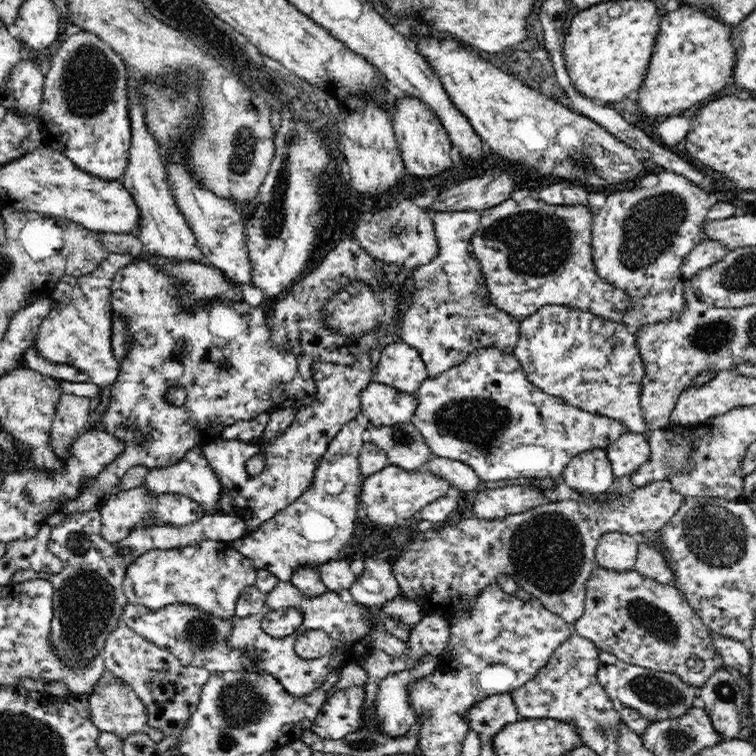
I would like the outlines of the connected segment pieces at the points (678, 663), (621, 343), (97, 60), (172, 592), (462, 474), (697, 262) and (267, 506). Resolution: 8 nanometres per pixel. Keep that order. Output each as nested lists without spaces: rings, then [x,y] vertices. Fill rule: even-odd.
[[[595,568],[586,582],[584,614],[574,625],[574,632],[593,642],[600,651],[613,653],[628,664],[652,668],[660,672],[674,672],[697,690],[705,686],[716,670],[724,667],[722,658],[712,644],[711,631],[696,618],[694,609],[674,585],[664,585],[642,576],[636,570],[608,570]]]
[[[546,304],[521,320],[513,355],[526,373],[527,379],[547,395],[557,396],[562,402],[586,412],[620,420],[629,432],[650,432],[640,403],[641,382],[646,366],[637,349],[637,337],[630,326],[620,324],[619,321],[606,320],[605,317],[586,312],[584,309]]]
[[[84,30],[63,36],[62,45],[50,55],[49,60],[50,71],[45,76],[42,108],[37,116],[42,128],[42,146],[60,152],[92,176],[100,176],[102,180],[122,179],[129,163],[130,142],[133,139],[129,117],[129,70],[125,61],[107,42]]]
[[[200,540],[192,545],[176,545],[174,548],[146,552],[138,556],[123,579],[124,595],[130,604],[138,604],[155,611],[174,603],[190,604],[212,616],[220,616],[223,620],[236,617],[235,606],[238,598],[247,587],[255,585],[257,569],[246,556],[240,555],[231,541]]]
[[[433,455],[426,462],[426,468],[437,476],[441,476],[442,480],[448,480],[454,488],[462,492],[472,492],[483,487],[474,469],[460,460]]]
[[[704,238],[686,254],[679,272],[685,280],[690,280],[697,272],[708,268],[715,261],[722,260],[728,252],[728,247]]]
[[[369,351],[363,353],[354,365],[316,362],[312,370],[317,389],[314,404],[298,409],[294,414],[294,422],[284,432],[274,436],[274,440],[263,444],[258,440],[246,442],[218,438],[203,446],[204,458],[217,474],[223,488],[230,493],[233,514],[246,522],[243,535],[256,531],[262,523],[289,507],[309,490],[317,464],[327,451],[329,442],[346,423],[360,414],[361,392],[375,380],[372,367]],[[260,453],[264,454],[265,467],[258,476],[250,476],[246,472],[245,462]]]

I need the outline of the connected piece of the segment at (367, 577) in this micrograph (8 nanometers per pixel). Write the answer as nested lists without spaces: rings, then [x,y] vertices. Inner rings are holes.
[[[374,557],[364,560],[364,571],[349,590],[355,603],[372,610],[381,610],[401,593],[391,564]]]

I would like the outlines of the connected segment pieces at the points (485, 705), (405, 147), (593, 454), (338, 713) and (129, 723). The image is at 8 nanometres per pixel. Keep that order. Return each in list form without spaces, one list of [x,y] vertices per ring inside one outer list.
[[[508,693],[480,700],[465,716],[465,720],[469,720],[469,730],[477,732],[481,742],[491,740],[505,724],[519,719],[517,706],[514,705],[514,699]]]
[[[412,96],[398,98],[397,103],[394,104],[394,112],[391,117],[395,140],[409,174],[414,174],[418,178],[432,178],[432,176],[452,168],[450,151],[453,151],[453,145],[450,144],[450,138],[440,123],[438,115],[426,107],[426,104]]]
[[[606,449],[586,450],[570,460],[563,470],[565,483],[578,493],[606,492],[615,476]]]
[[[350,688],[337,691],[320,707],[311,730],[323,739],[344,739],[346,735],[364,727],[364,690]]]
[[[106,669],[92,690],[94,692],[88,696],[89,719],[97,725],[101,733],[110,732],[125,742],[134,733],[146,733],[156,743],[163,739],[160,728],[152,728],[147,723],[147,710],[144,703],[134,695],[134,691],[120,677]]]

